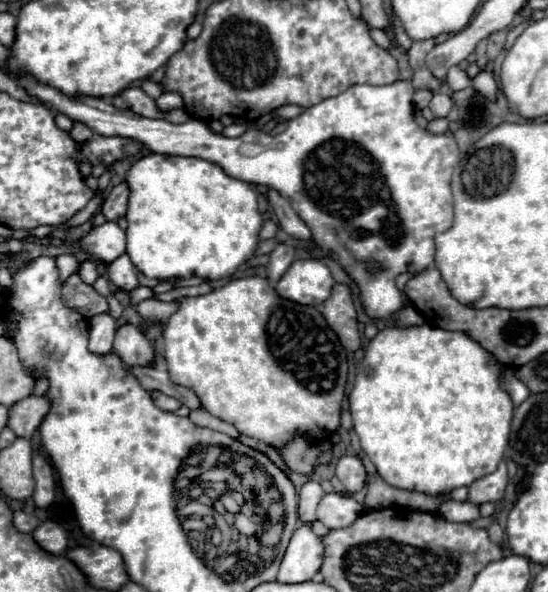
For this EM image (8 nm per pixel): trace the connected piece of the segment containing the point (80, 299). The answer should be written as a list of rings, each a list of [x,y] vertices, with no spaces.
[[[77,273],[63,283],[63,301],[67,307],[77,309],[85,317],[93,317],[109,309],[105,297],[101,297],[91,285],[83,283]]]

